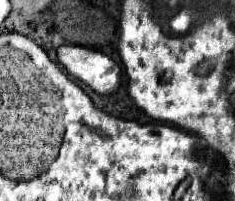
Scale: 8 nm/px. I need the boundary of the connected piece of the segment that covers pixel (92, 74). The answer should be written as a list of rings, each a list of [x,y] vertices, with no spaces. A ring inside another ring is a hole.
[[[60,45],[58,61],[78,81],[90,85],[96,93],[106,95],[120,85],[120,67],[104,53],[80,45]]]

